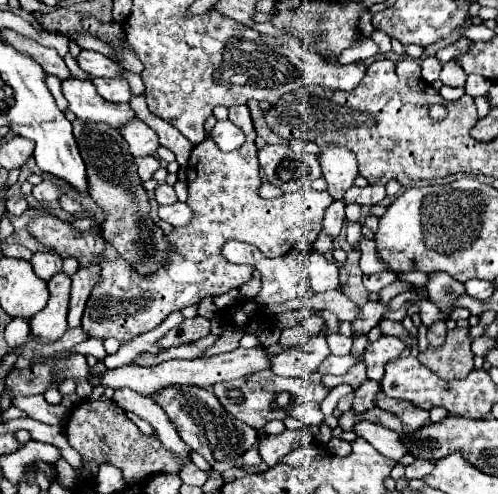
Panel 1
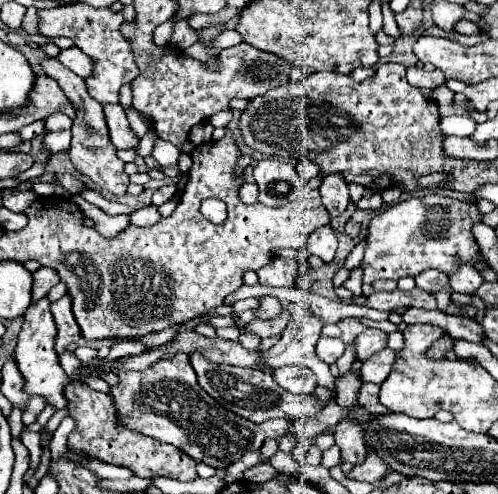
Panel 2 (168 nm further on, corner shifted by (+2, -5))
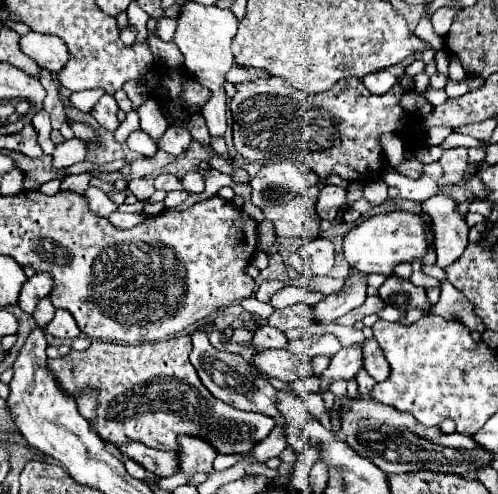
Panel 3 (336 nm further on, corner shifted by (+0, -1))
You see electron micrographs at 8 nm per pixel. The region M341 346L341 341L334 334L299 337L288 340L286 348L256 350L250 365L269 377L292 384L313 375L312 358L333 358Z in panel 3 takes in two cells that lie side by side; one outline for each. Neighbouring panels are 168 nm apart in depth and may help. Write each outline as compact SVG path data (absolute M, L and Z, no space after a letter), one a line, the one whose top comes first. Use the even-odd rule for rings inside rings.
M333 334L316 335L313 337L299 337L298 339L288 340L286 349L294 355L307 355L315 358L317 356L327 356L333 358L341 349L341 341Z
M275 348L256 350L250 365L269 377L292 384L313 375L311 360L307 355L294 355L286 348Z

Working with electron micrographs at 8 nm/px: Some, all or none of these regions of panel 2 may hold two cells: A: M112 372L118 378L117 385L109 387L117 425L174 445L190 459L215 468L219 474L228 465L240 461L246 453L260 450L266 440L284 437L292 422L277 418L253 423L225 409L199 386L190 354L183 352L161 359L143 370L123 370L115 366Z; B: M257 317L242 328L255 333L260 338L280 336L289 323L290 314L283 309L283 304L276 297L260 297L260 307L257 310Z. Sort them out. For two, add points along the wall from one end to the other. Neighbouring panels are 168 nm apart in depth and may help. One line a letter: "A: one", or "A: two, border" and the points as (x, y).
A: one
B: two, border (283, 309), (274, 318), (258, 318)

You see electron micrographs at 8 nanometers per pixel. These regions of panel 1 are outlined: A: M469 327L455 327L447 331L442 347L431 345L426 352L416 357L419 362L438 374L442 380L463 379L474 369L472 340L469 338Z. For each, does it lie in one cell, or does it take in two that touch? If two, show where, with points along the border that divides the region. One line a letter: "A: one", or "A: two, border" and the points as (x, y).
A: one

